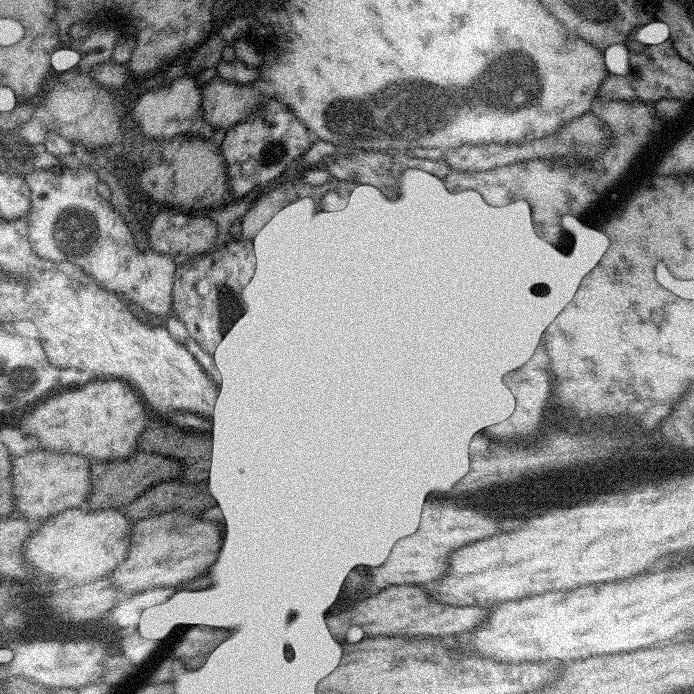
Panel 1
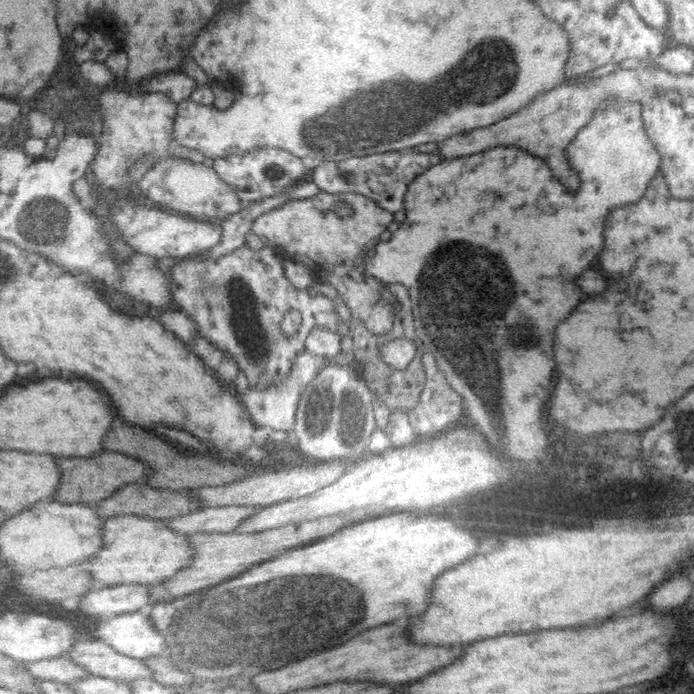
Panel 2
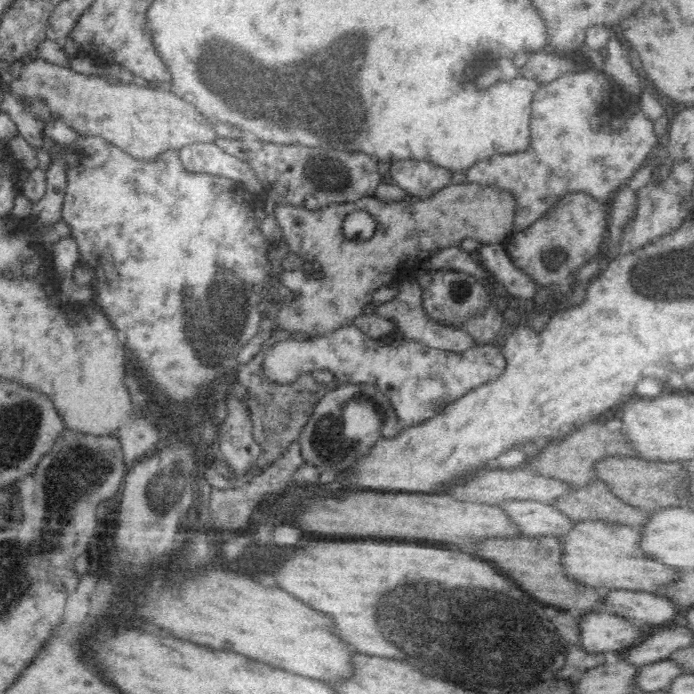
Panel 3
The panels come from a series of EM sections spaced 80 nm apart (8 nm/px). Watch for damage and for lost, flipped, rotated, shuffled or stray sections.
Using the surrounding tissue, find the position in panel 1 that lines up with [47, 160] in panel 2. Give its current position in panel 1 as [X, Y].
[65, 170]

